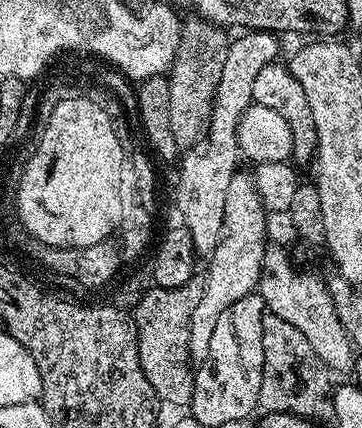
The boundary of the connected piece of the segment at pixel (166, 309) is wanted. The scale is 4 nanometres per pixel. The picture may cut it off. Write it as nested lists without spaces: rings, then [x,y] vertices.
[[[195,274],[191,280],[184,282],[184,286],[158,287],[133,305],[132,319],[138,331],[140,370],[144,370],[144,378],[148,378],[163,405],[185,409],[192,402],[195,369],[188,350],[188,334],[192,314],[196,314],[196,306],[200,306],[200,298],[204,298],[205,285],[205,279]]]

